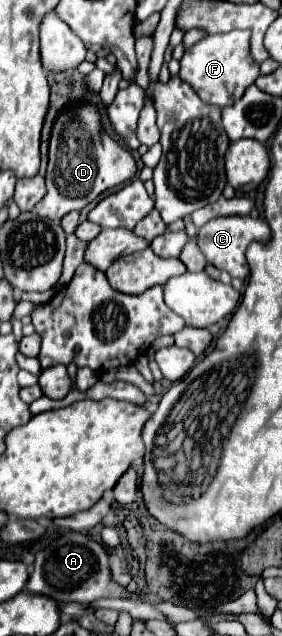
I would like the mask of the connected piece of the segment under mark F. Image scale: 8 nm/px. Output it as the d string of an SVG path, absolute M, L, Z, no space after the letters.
M230 31L204 37L202 41L184 51L184 57L180 59L180 79L186 81L208 105L234 105L244 95L246 87L252 85L260 75L258 63L250 57L248 41L250 31Z

